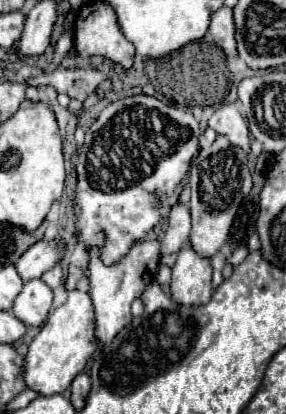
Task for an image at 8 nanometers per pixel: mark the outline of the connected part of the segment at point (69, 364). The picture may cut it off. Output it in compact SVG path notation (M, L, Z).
M73 289L67 293L67 301L49 313L39 335L29 345L29 353L25 357L27 359L27 371L25 371L27 387L41 391L41 395L63 393L71 385L75 375L85 369L95 349L97 349L97 337L95 337L93 303L87 291Z

